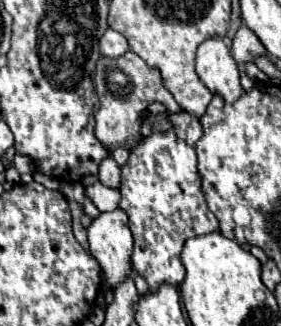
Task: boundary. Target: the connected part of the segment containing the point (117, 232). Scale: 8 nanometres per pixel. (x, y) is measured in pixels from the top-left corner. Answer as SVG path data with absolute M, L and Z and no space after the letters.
M121 207L115 211L103 211L95 217L87 229L89 251L105 271L109 289L115 289L131 273L133 235L127 225L127 215Z

